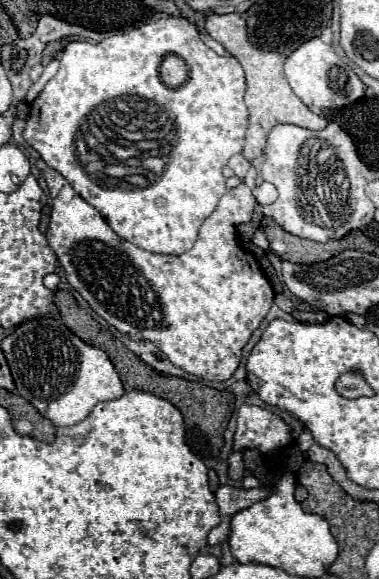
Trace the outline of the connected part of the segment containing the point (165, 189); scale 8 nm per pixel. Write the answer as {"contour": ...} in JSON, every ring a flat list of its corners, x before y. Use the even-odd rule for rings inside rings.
{"contour":[[156,19,132,29,126,35,114,35,96,45,88,41,68,43,60,55,58,73,30,105,24,139,52,169,56,169,72,183,74,191,82,199,86,199,106,217,108,225,118,237,150,253,180,255,194,245,200,225,216,209,220,197,226,193,226,179,222,169,234,153,242,151,244,133,248,129,244,89,246,81,240,63,232,55,216,55,200,39,198,29,188,19],[166,53,180,55,190,71,190,79,176,89,166,87,160,79,158,67],[106,103,110,103,118,117,130,123,156,123,168,115,166,119,172,123,172,133,168,131,168,135,158,141,138,141,128,145,122,145,122,141,108,141,102,129,96,125,96,115,102,115,102,105]]}

